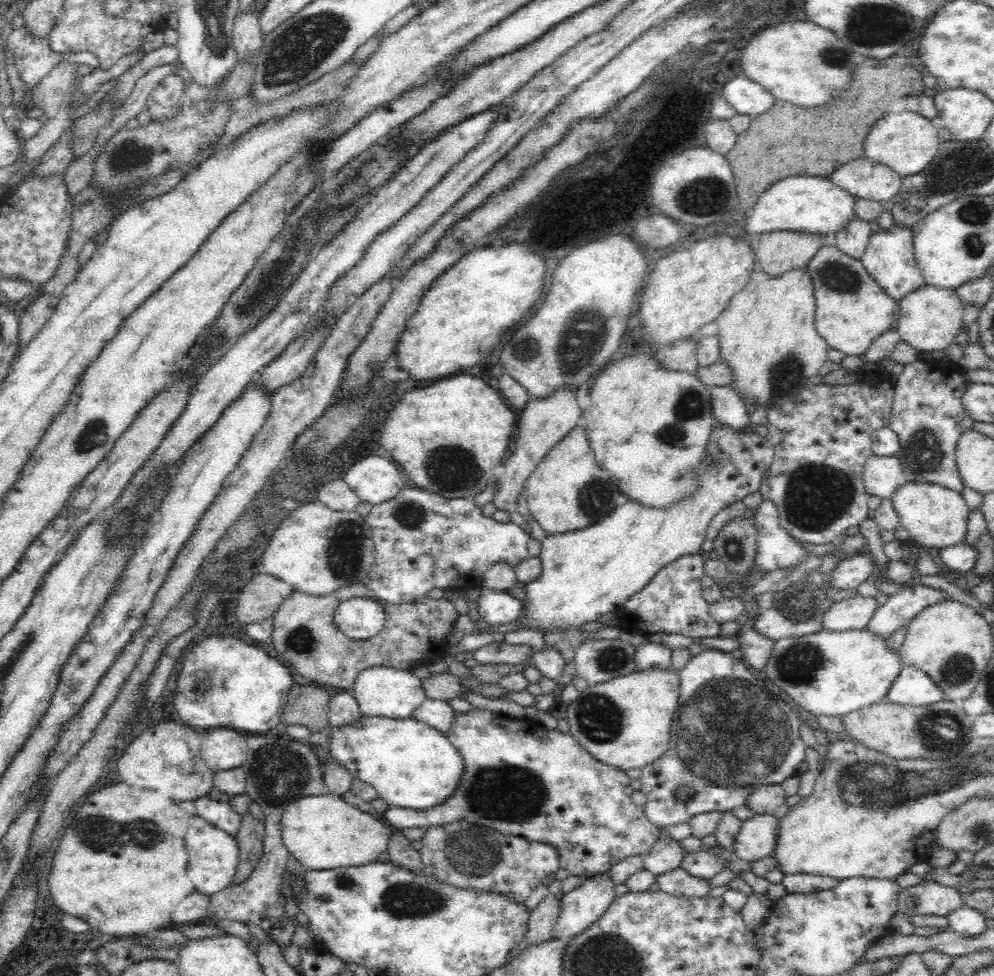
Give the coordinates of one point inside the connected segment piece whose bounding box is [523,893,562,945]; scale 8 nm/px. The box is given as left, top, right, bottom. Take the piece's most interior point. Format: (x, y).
(542, 919)

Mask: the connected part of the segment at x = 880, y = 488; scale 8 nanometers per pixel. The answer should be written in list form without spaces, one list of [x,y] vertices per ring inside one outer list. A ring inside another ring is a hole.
[[[872,456],[863,468],[863,483],[869,495],[891,498],[894,491],[907,481],[901,460],[896,456]]]

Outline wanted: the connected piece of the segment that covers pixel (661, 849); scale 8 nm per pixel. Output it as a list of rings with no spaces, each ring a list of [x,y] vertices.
[[[661,836],[652,848],[641,856],[643,869],[657,877],[680,867],[685,854],[686,852],[678,841],[670,836]]]

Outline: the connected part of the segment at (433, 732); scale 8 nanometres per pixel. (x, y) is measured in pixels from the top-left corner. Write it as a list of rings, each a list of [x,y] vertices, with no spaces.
[[[362,715],[358,722],[350,723],[346,726],[333,727],[331,733],[329,734],[329,740],[326,742],[328,748],[328,756],[330,757],[330,762],[336,762],[348,771],[352,773],[354,778],[359,778],[362,782],[370,784],[376,789],[377,798],[382,798],[386,800],[388,806],[390,807],[402,807],[407,809],[429,809],[441,802],[444,802],[450,794],[454,792],[454,789],[458,786],[461,779],[461,774],[464,773],[464,760],[462,756],[458,753],[457,748],[447,739],[445,733],[436,730],[433,726],[428,726],[428,724],[416,720],[414,717],[410,716],[403,719],[377,717],[377,716],[366,716]]]

